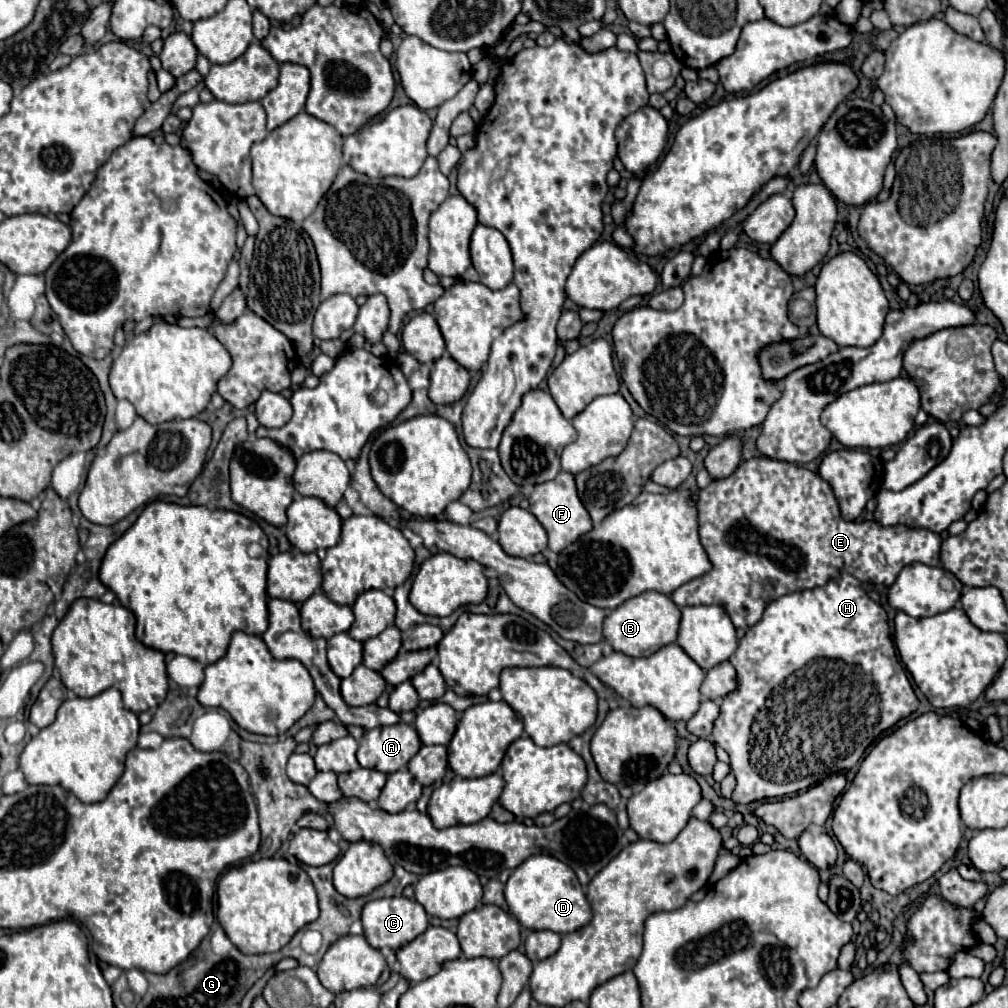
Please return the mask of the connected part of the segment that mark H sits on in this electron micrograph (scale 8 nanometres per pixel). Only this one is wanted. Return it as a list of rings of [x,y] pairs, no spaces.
[[[843,574],[841,576],[841,584],[831,580],[825,586],[817,586],[817,588],[811,588],[811,590],[785,594],[785,596],[773,600],[765,608],[763,618],[759,620],[759,624],[749,628],[745,632],[745,636],[739,640],[739,648],[729,658],[729,662],[737,670],[737,688],[723,698],[721,714],[719,714],[719,718],[715,720],[715,726],[713,726],[713,740],[731,758],[731,768],[733,768],[735,778],[737,778],[737,788],[735,788],[731,800],[737,802],[737,804],[751,804],[755,800],[779,798],[779,796],[785,796],[785,794],[795,794],[795,792],[805,790],[805,788],[809,788],[813,784],[819,784],[821,780],[825,780],[831,774],[837,774],[841,770],[853,768],[863,758],[865,750],[885,730],[895,726],[899,720],[911,716],[919,706],[919,700],[917,700],[917,696],[913,692],[913,686],[911,686],[911,682],[907,678],[907,672],[899,664],[897,650],[895,650],[895,644],[893,644],[891,634],[889,634],[889,622],[887,622],[885,610],[867,596],[867,592],[863,590],[861,582],[851,574]]]

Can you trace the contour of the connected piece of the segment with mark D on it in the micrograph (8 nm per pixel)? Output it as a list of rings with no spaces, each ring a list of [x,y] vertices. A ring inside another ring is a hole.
[[[535,854],[515,868],[505,884],[505,900],[511,914],[529,930],[551,930],[557,934],[567,934],[591,922],[591,906],[575,872],[571,866],[549,854]]]

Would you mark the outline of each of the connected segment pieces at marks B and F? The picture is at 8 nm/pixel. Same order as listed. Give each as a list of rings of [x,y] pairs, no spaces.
[[[643,592],[635,598],[625,600],[621,606],[609,612],[603,624],[603,636],[617,652],[623,652],[627,656],[651,656],[659,648],[677,640],[679,622],[681,610],[671,600],[671,596],[661,592]]]
[[[559,472],[553,480],[535,486],[533,494],[529,496],[531,502],[531,512],[533,516],[541,522],[541,526],[547,530],[549,536],[549,550],[553,550],[555,554],[563,552],[563,548],[567,548],[569,544],[573,544],[579,536],[587,534],[593,524],[589,520],[589,512],[585,512],[585,506],[581,504],[575,484],[573,484],[573,474],[569,472]]]

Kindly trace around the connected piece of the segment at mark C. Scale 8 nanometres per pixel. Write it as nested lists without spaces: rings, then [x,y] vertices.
[[[393,896],[393,898],[377,898],[365,904],[363,908],[363,930],[365,938],[373,948],[393,948],[399,950],[401,946],[415,940],[421,932],[427,930],[429,918],[425,908],[417,900],[409,900],[405,896]]]

